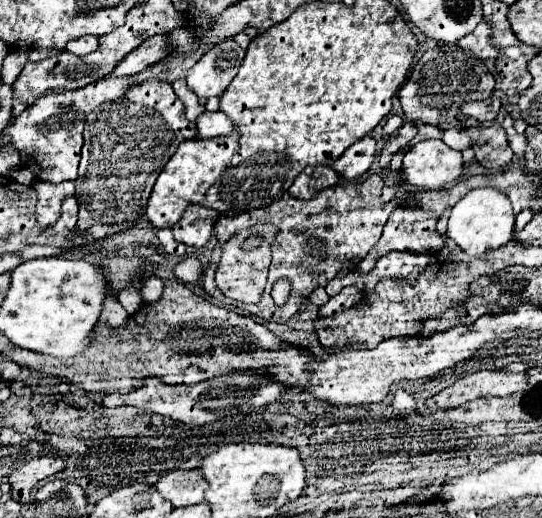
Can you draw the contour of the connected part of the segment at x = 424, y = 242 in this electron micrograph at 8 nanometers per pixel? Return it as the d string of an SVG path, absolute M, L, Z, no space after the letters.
M405 206L405 208L395 208L391 214L389 214L389 220L385 224L385 230L383 230L383 236L381 240L377 242L375 248L371 248L371 252L359 262L359 270L367 272L375 266L375 260L385 256L387 252L393 252L393 250L405 250L405 252L417 252L417 254L435 254L443 248L447 236L445 234L439 234L437 232L437 216L431 212L431 210L425 210L425 208L417 208L417 206Z

